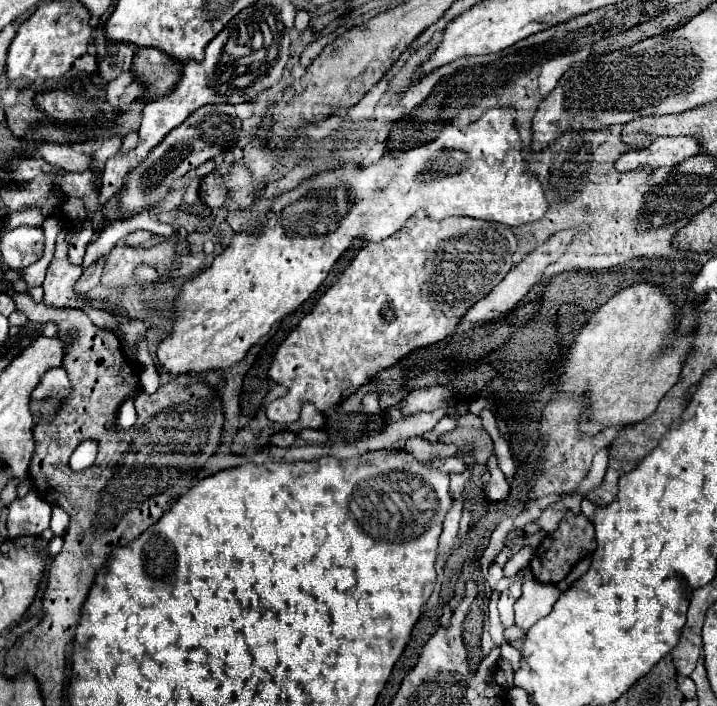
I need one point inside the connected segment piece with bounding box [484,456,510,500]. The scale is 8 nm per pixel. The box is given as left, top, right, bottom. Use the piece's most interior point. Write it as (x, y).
(497, 489)

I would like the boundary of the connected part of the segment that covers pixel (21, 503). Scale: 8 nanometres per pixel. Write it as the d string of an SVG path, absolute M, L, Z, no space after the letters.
M34 490L24 498L16 498L8 512L8 538L40 536L50 524L50 512L50 504L42 500Z

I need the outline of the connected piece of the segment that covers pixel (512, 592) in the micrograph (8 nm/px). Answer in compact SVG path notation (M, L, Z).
M520 582L512 584L510 588L506 588L502 594L500 594L500 600L498 600L498 610L500 610L500 622L502 622L502 628L510 628L514 626L514 604L516 600L520 598Z

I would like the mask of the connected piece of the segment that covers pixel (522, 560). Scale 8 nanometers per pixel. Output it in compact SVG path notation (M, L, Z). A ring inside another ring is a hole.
M524 546L524 548L520 548L508 562L506 562L506 566L504 566L504 576L514 576L518 570L522 570L524 566L528 566L530 564L530 558L534 556L534 548L532 546Z

